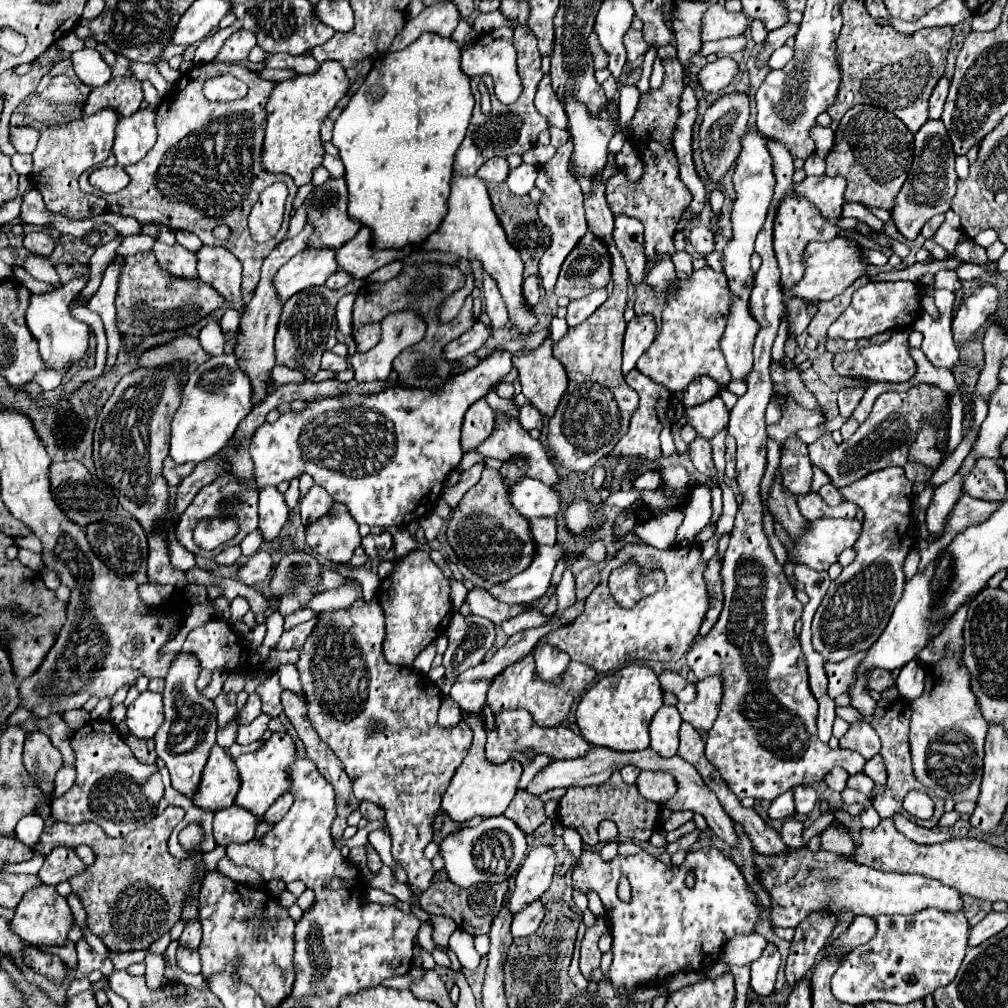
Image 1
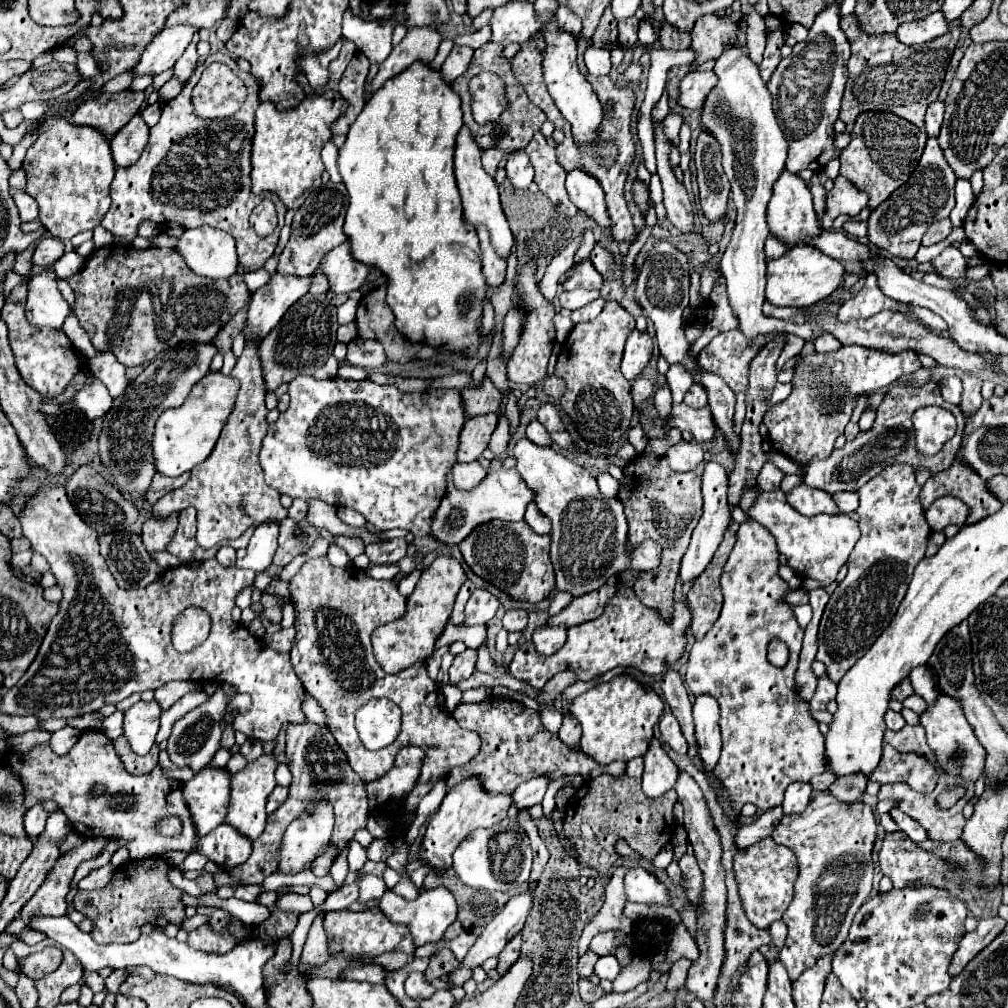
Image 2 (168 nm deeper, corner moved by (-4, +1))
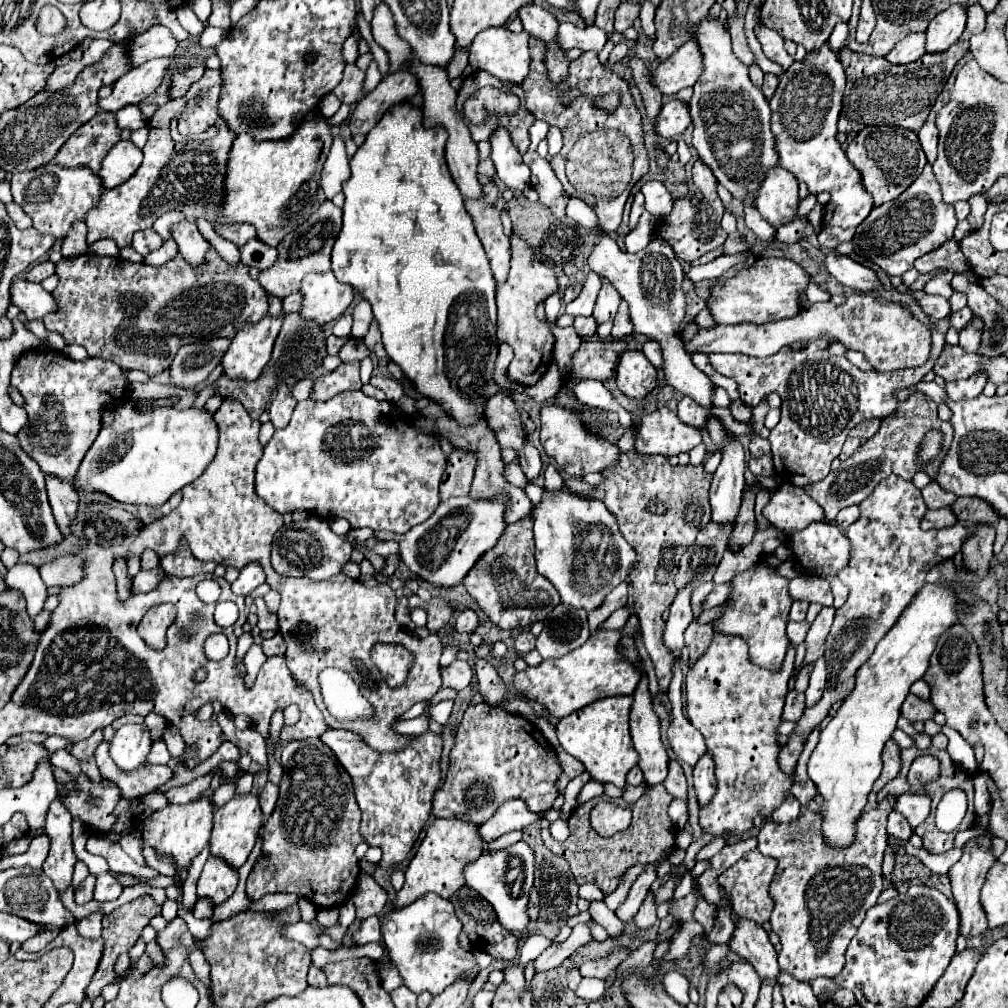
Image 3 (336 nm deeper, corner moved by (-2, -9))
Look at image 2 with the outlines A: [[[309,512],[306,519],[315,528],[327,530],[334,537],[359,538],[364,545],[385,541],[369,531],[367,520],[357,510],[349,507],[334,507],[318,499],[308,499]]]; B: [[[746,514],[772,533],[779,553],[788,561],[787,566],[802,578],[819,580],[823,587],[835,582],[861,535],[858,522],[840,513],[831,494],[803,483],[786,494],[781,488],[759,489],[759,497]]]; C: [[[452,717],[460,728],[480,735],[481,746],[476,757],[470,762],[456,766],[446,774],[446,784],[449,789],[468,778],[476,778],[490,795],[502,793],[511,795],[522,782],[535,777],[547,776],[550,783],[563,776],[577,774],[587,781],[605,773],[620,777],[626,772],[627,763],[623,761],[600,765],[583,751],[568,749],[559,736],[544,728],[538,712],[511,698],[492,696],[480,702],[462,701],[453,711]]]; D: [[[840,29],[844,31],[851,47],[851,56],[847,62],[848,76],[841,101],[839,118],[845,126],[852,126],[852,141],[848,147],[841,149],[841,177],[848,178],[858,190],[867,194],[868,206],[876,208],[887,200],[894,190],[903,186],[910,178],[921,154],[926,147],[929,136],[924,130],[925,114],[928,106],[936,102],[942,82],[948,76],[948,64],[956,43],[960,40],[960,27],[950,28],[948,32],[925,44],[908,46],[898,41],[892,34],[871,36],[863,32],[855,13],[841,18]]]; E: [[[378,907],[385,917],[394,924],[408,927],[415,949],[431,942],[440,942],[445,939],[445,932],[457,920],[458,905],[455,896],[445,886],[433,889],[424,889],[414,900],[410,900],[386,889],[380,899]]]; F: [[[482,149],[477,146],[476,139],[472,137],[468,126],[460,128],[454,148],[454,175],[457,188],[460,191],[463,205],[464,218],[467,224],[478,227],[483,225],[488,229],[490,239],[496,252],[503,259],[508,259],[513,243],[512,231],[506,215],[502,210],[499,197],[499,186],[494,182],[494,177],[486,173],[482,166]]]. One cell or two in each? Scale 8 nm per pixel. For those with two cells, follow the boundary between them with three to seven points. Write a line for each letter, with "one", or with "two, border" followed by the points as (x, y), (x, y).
A: two, border (337, 507), (336, 514), (342, 520), (353, 526), (365, 527)
B: two, border (785, 494), (785, 499), (803, 515), (811, 516), (820, 512), (839, 513)
C: one
D: two, border (854, 124), (854, 121), (864, 111), (883, 110), (903, 117), (923, 129)
E: one
F: one

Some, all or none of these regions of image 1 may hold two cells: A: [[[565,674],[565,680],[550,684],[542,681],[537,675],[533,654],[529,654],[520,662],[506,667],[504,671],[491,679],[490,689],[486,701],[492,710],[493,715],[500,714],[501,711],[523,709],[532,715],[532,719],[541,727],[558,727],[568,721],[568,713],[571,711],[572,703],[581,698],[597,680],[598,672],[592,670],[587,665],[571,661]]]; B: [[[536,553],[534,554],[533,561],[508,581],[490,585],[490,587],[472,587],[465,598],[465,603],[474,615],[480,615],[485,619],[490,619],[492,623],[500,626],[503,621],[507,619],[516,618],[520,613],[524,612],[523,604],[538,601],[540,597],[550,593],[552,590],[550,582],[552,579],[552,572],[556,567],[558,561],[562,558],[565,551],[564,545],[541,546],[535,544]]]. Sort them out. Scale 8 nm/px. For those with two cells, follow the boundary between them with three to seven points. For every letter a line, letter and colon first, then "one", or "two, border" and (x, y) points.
A: one
B: two, border (489, 587), (488, 591), (497, 600), (511, 604), (522, 604)

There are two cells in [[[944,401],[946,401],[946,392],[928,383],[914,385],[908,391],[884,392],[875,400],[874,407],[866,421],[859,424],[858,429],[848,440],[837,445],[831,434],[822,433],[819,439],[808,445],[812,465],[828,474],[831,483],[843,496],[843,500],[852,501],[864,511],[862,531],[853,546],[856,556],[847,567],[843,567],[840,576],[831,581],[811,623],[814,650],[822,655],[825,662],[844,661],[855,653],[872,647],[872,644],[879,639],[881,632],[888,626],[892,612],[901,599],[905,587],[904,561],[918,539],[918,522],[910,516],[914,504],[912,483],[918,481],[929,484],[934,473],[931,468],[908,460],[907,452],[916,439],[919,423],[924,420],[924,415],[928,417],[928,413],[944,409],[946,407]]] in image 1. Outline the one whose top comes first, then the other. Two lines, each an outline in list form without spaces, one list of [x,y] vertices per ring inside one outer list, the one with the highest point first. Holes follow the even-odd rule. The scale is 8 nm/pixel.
[[[928,383],[914,385],[908,391],[884,392],[875,400],[866,421],[859,424],[858,429],[848,440],[837,445],[831,434],[822,433],[819,439],[808,445],[810,462],[825,471],[831,483],[837,488],[848,486],[874,471],[891,466],[902,467],[906,477],[912,482],[929,484],[934,472],[929,467],[908,460],[907,452],[916,439],[919,423],[924,420],[924,415],[928,417],[928,413],[944,409],[946,407],[944,401],[946,401],[946,392]]]
[[[891,466],[874,471],[848,486],[838,488],[843,500],[852,501],[864,511],[864,521],[860,537],[853,546],[856,552],[854,560],[847,567],[843,567],[842,573],[837,579],[831,581],[811,623],[814,650],[822,655],[825,662],[844,661],[844,659],[859,653],[859,651],[868,650],[873,643],[876,643],[881,632],[888,626],[892,612],[894,612],[896,604],[900,601],[904,592],[904,561],[918,539],[918,522],[910,516],[914,504],[912,483],[906,477],[902,467]]]

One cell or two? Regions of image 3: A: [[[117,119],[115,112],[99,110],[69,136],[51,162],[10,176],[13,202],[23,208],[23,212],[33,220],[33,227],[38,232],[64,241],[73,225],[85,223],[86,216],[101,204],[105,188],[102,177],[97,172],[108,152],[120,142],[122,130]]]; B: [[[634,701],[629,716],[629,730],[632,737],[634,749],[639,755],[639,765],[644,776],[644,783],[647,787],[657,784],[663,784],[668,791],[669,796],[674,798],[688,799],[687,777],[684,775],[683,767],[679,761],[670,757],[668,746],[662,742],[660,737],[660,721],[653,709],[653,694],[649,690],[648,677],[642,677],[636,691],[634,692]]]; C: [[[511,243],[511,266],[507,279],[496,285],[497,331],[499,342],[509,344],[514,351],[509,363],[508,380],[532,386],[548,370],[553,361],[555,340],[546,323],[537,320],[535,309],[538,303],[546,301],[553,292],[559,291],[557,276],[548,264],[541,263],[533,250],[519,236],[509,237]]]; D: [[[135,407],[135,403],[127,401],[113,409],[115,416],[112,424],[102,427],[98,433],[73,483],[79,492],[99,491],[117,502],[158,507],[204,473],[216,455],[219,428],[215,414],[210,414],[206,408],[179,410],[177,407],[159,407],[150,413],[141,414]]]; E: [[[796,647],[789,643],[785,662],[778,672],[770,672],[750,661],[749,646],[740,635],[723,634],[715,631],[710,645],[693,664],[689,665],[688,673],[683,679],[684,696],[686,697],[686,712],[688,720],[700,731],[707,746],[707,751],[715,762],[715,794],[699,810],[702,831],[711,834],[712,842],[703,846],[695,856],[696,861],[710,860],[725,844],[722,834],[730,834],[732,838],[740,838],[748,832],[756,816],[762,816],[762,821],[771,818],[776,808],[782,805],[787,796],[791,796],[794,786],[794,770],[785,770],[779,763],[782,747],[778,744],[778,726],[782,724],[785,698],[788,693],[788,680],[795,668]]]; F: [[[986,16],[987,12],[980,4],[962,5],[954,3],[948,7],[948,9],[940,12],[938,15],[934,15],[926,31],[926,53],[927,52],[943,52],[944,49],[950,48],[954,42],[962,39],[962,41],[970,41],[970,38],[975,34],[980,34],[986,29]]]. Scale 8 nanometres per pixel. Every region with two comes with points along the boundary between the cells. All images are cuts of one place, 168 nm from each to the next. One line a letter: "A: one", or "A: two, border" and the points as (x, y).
A: two, border (52, 159), (60, 164), (69, 166), (85, 164), (96, 173)
B: two, border (671, 757), (668, 760), (668, 771), (663, 783)
C: one
D: one
E: one
F: two, border (966, 6), (966, 20), (960, 35), (961, 38)

